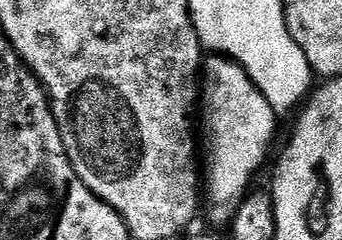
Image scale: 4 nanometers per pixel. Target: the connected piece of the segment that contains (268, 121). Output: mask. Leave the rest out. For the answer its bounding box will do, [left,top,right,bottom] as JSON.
[200,56,278,223]

